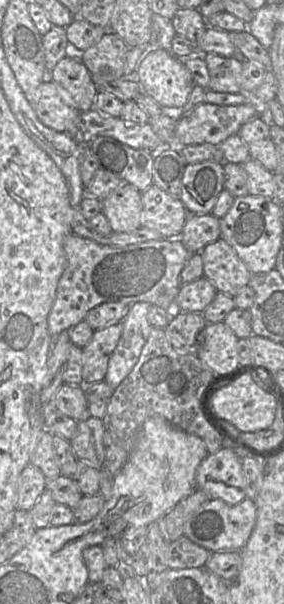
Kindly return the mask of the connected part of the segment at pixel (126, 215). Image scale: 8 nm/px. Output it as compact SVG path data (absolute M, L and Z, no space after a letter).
M125 184L102 202L102 213L113 233L129 233L142 227L142 192Z

